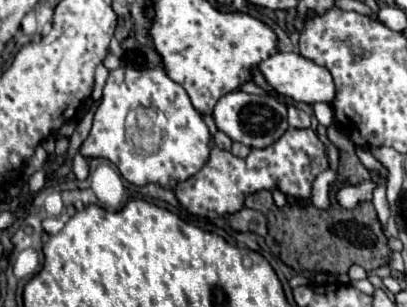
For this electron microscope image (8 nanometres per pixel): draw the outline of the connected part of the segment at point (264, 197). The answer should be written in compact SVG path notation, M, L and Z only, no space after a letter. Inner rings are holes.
M257 191L247 197L245 205L249 209L261 211L267 217L267 245L275 255L281 257L285 265L293 267L295 271L347 273L349 265L353 263L361 265L365 271L371 271L373 267L383 267L385 261L389 261L391 257L389 241L383 233L383 227L377 219L377 211L371 201L363 201L363 205L357 205L349 211L333 199L331 207L325 211L313 205L297 207L297 203L287 203L281 211L273 205L269 191ZM293 253L299 257L293 257Z

